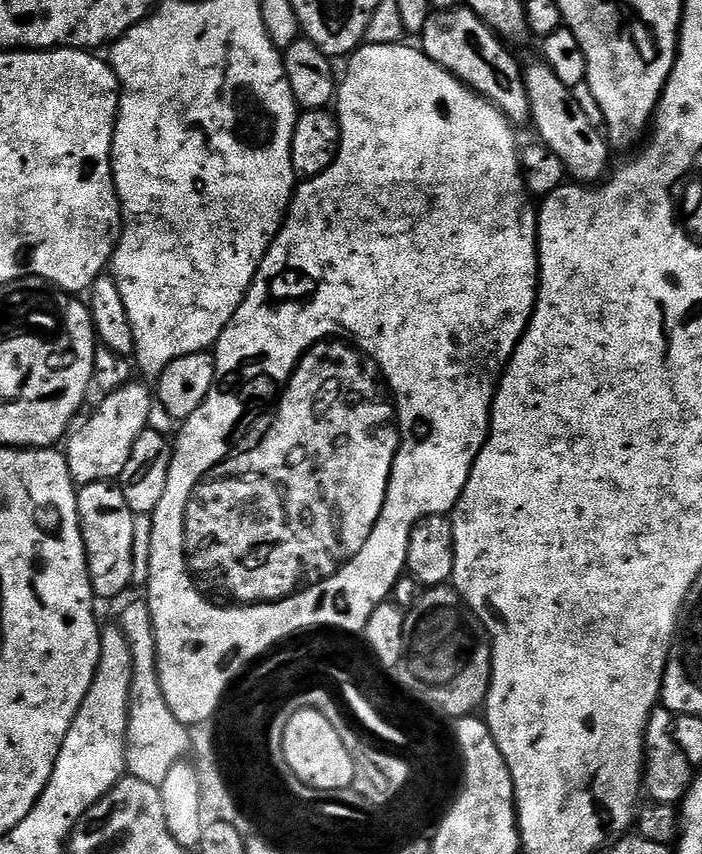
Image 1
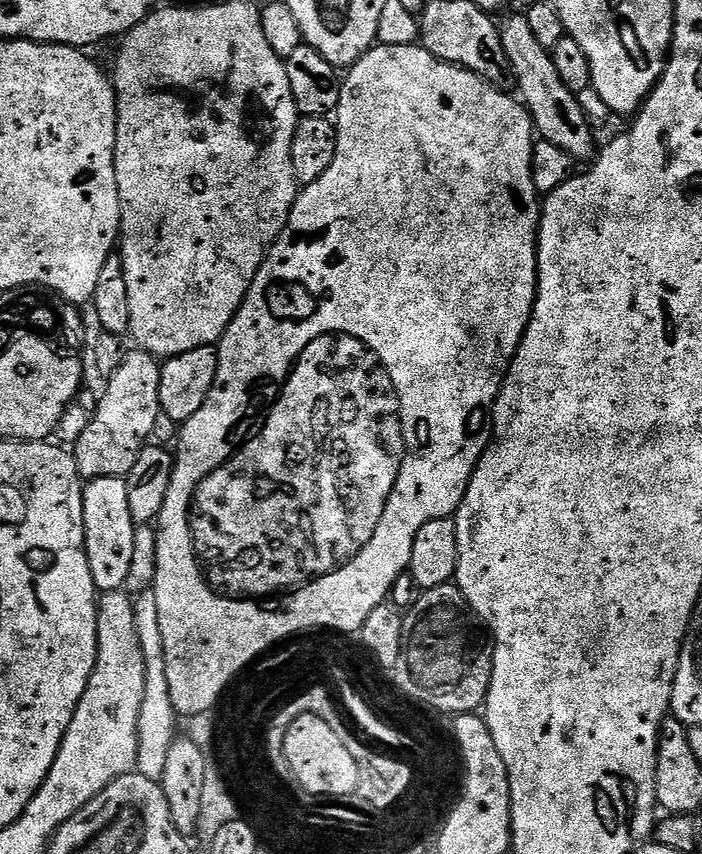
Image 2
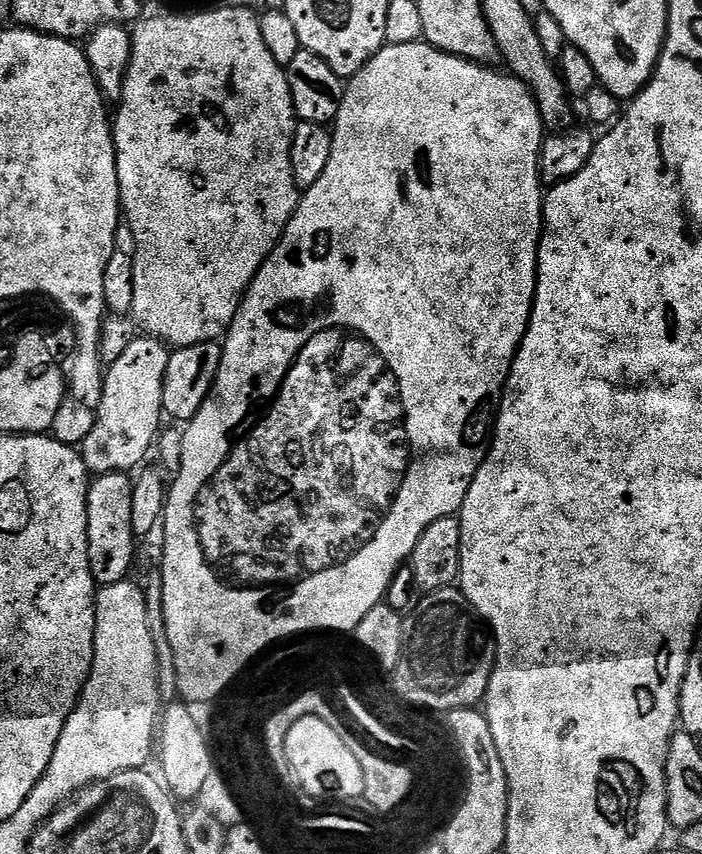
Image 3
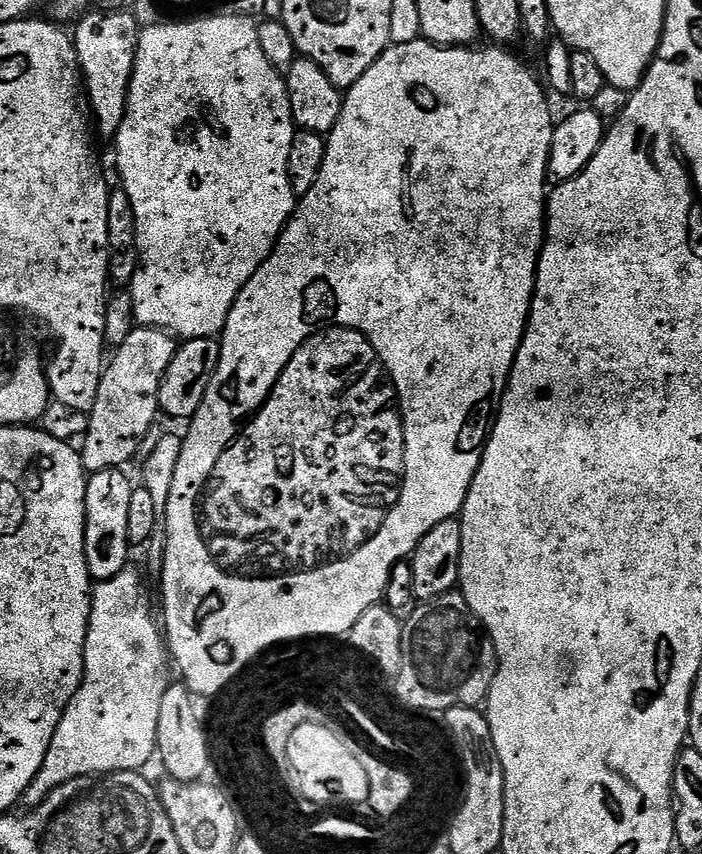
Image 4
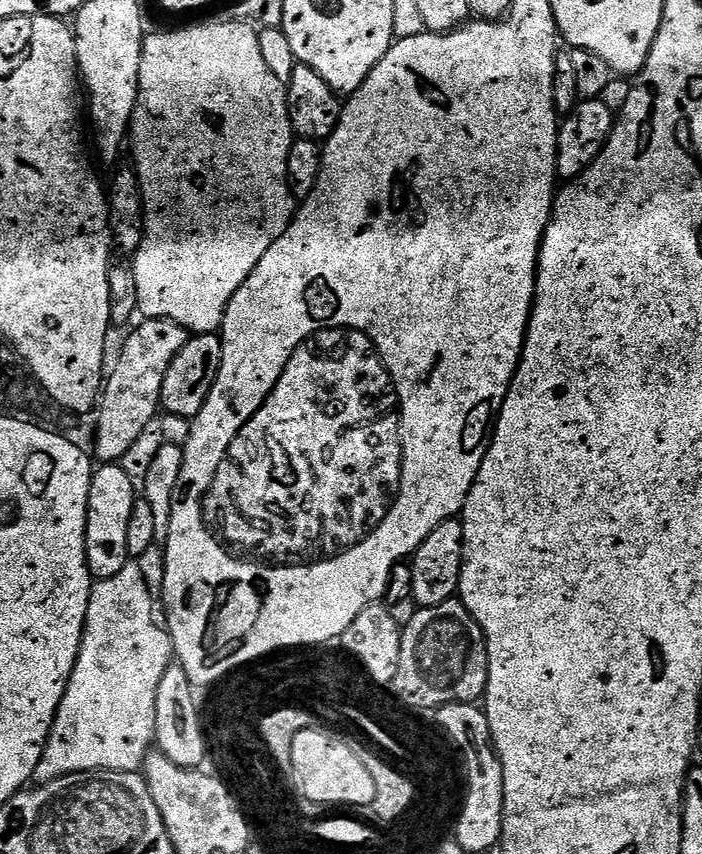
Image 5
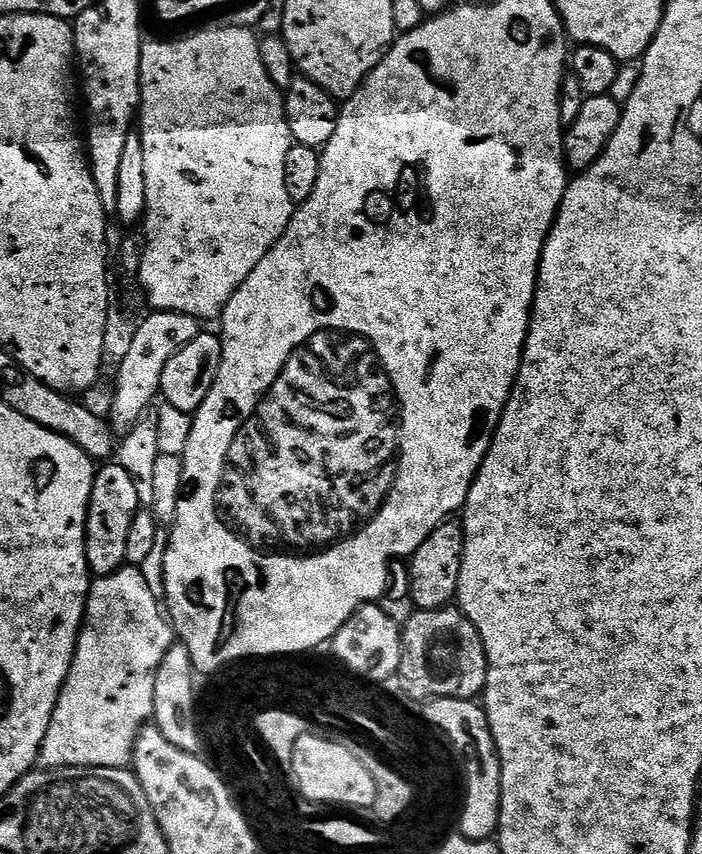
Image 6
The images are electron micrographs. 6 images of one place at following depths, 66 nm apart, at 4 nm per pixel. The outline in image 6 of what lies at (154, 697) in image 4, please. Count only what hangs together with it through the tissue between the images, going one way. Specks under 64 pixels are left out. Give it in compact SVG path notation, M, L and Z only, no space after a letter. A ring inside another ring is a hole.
M125 566L111 576L93 579L88 590L84 626L76 643L70 674L60 691L56 709L40 747L39 763L49 768L128 768L140 731L153 719L154 678L166 650L174 643L174 629L162 607L146 586L139 567Z

